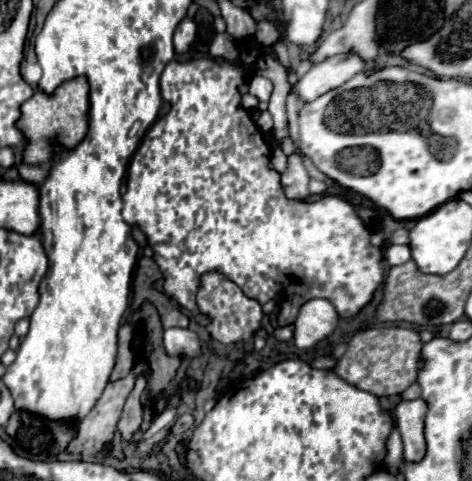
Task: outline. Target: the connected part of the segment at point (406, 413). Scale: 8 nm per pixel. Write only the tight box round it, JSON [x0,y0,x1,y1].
[394,399,426,461]

